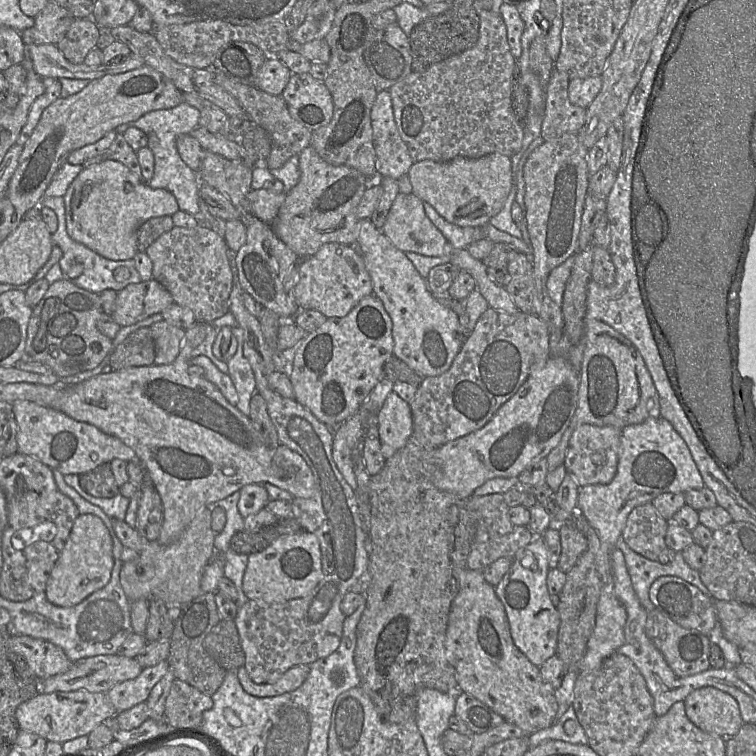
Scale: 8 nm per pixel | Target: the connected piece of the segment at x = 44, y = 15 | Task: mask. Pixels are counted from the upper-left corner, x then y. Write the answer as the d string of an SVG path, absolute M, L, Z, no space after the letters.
M48 1L34 18L31 28L22 31L24 45L55 44L65 36L75 18L68 10L55 2Z

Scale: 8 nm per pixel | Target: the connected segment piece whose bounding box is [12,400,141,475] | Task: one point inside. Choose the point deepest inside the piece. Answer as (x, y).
(72, 447)

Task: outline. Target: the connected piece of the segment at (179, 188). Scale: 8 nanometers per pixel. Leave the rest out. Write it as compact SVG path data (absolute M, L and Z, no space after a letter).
M185 102L170 109L150 111L133 122L120 124L115 131L124 133L129 127L135 126L148 137L147 147L154 155L154 174L148 185L153 189L166 189L171 192L178 202L179 209L192 216L199 212L199 176L180 157L176 140L179 136L190 134L199 126L200 112Z

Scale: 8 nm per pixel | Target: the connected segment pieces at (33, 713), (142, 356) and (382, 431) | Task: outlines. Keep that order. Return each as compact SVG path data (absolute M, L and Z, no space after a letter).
M87 690L39 692L33 698L21 703L15 711L20 730L35 733L47 741L61 744L84 735L88 736L97 725L110 721L116 714L117 710L107 693Z
M150 327L129 334L110 354L113 371L127 367L151 366L155 361L155 344Z
M393 390L376 413L375 423L381 444L381 453L387 460L402 449L413 434L410 406Z

